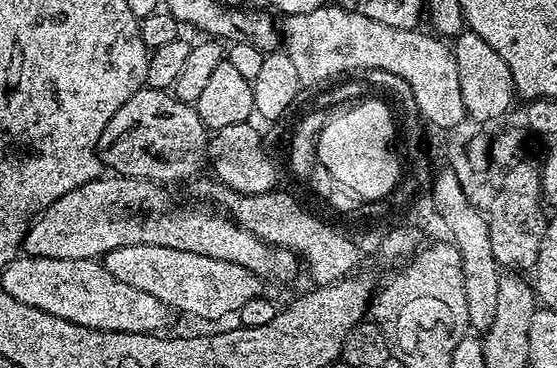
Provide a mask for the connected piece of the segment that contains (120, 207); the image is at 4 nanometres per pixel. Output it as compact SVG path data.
M117 173L88 181L72 193L64 193L30 224L25 254L49 259L98 259L124 245L164 245L184 249L184 253L200 253L200 257L216 257L216 261L232 261L232 265L242 265L270 285L290 283L297 277L300 260L287 247L273 247L213 206L174 203L166 191L165 186L151 180L127 179Z

